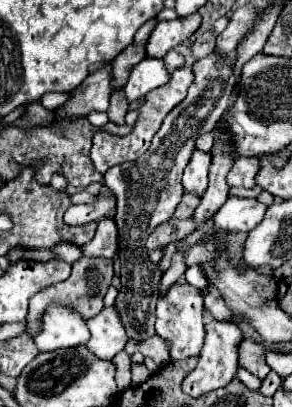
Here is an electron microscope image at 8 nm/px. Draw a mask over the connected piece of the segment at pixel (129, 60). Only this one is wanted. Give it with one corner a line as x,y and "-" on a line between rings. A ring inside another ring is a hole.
148,20
134,36
134,42
112,60
112,90
120,90
126,86
130,70
144,58
144,44
148,42
150,30
156,26
156,20

